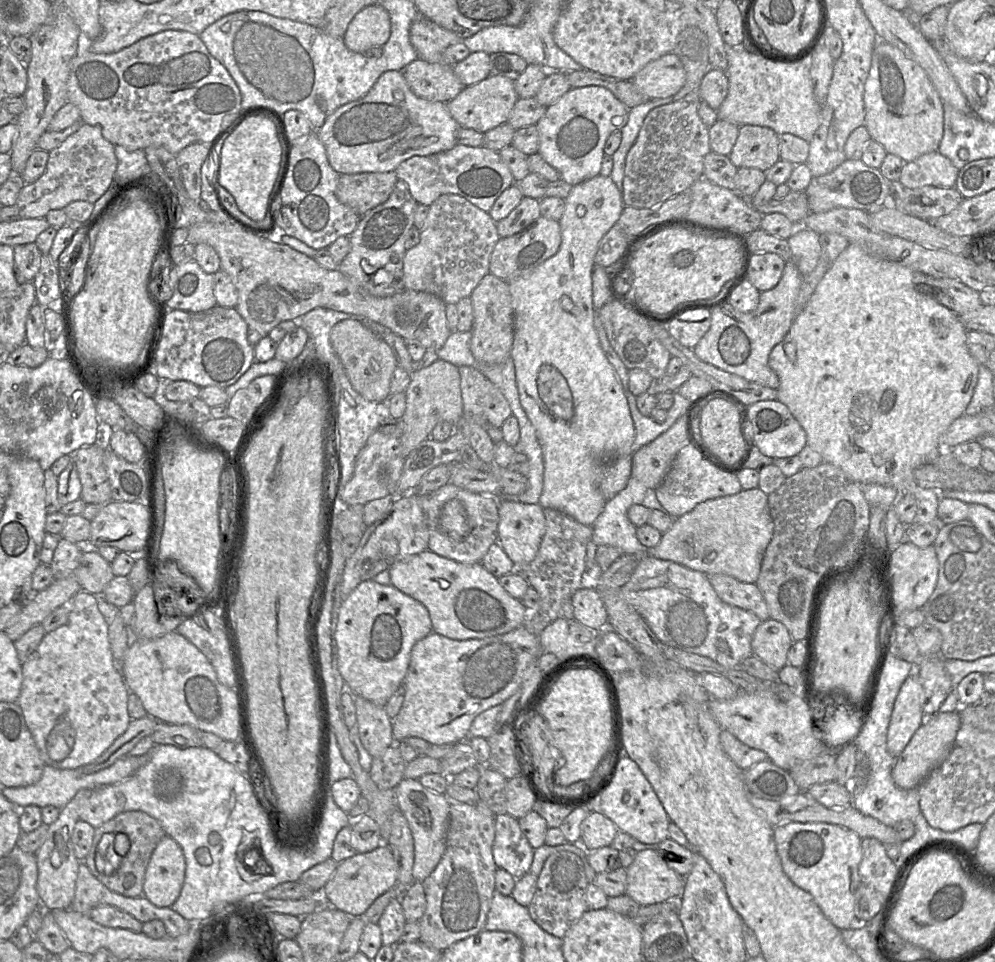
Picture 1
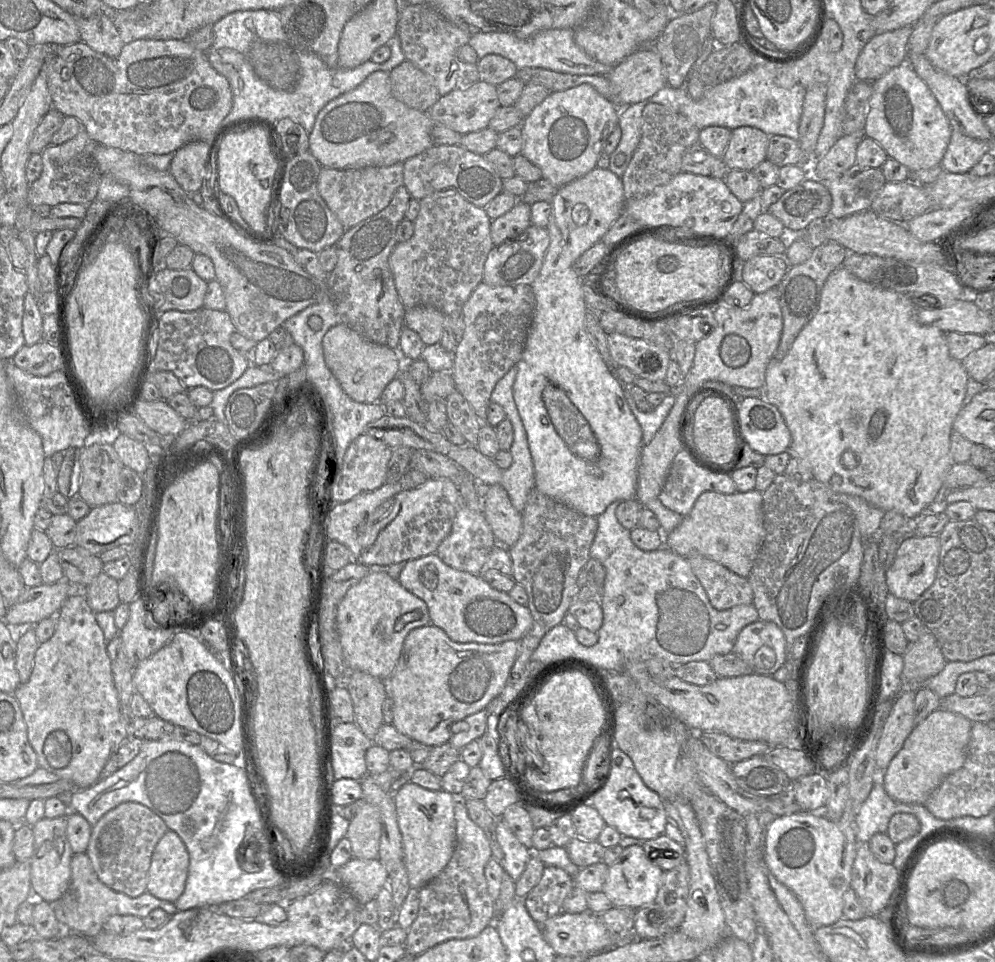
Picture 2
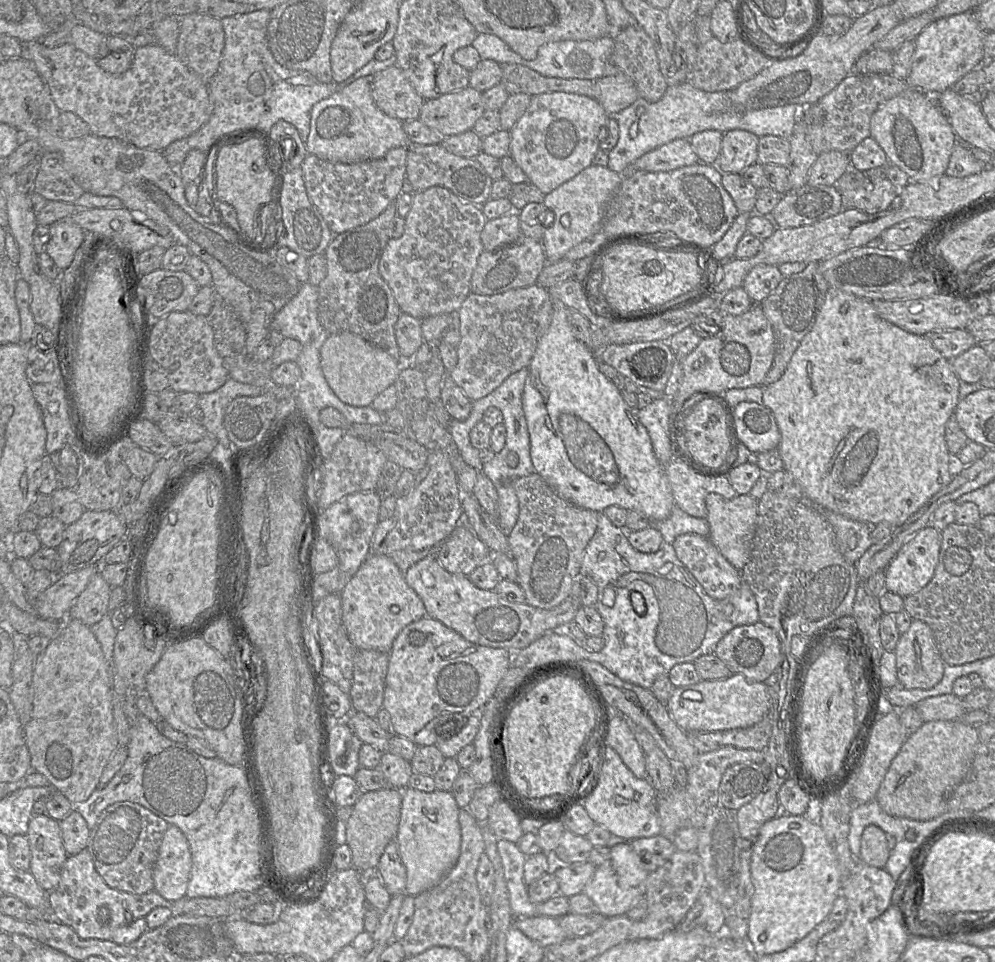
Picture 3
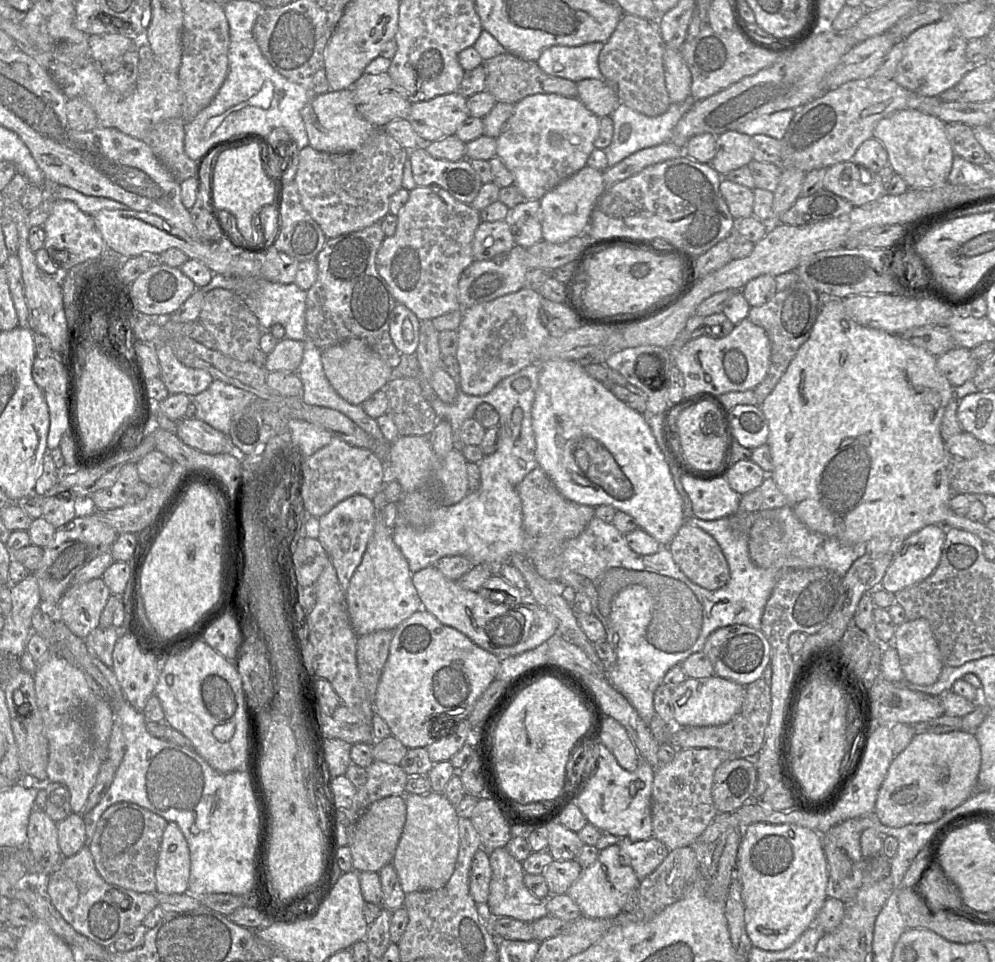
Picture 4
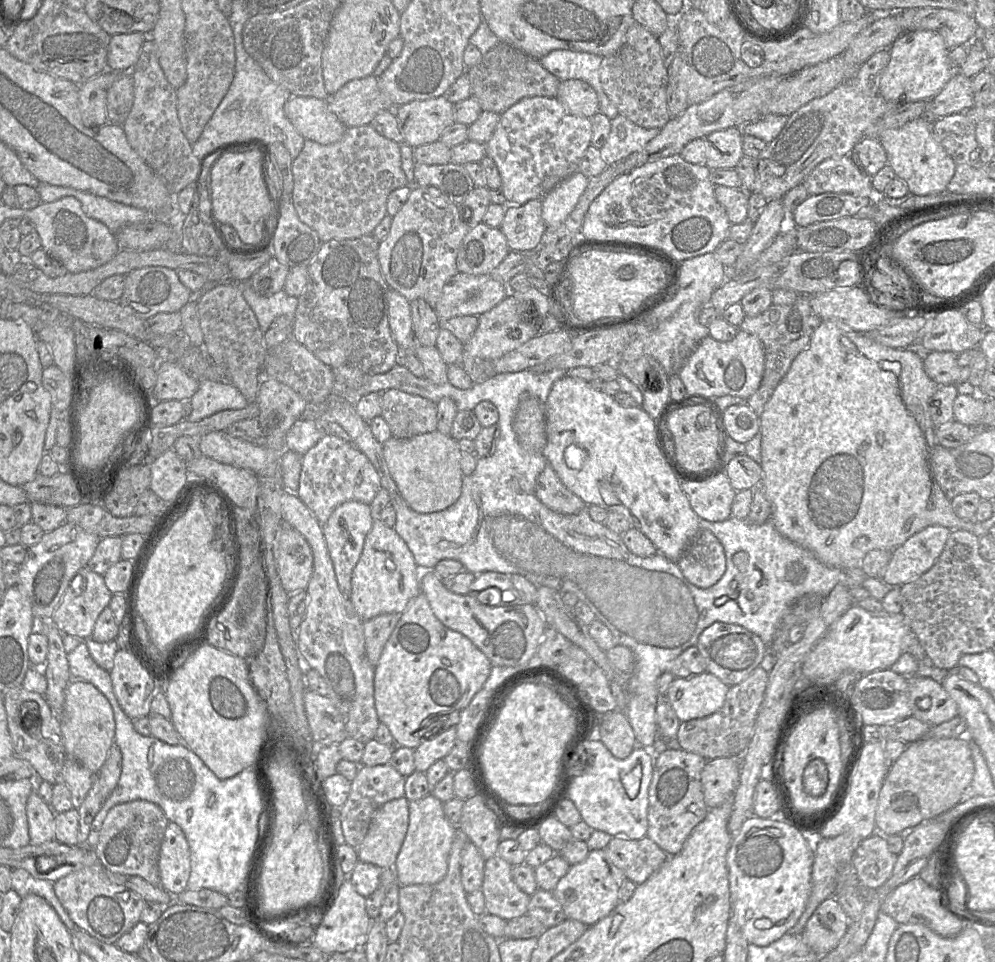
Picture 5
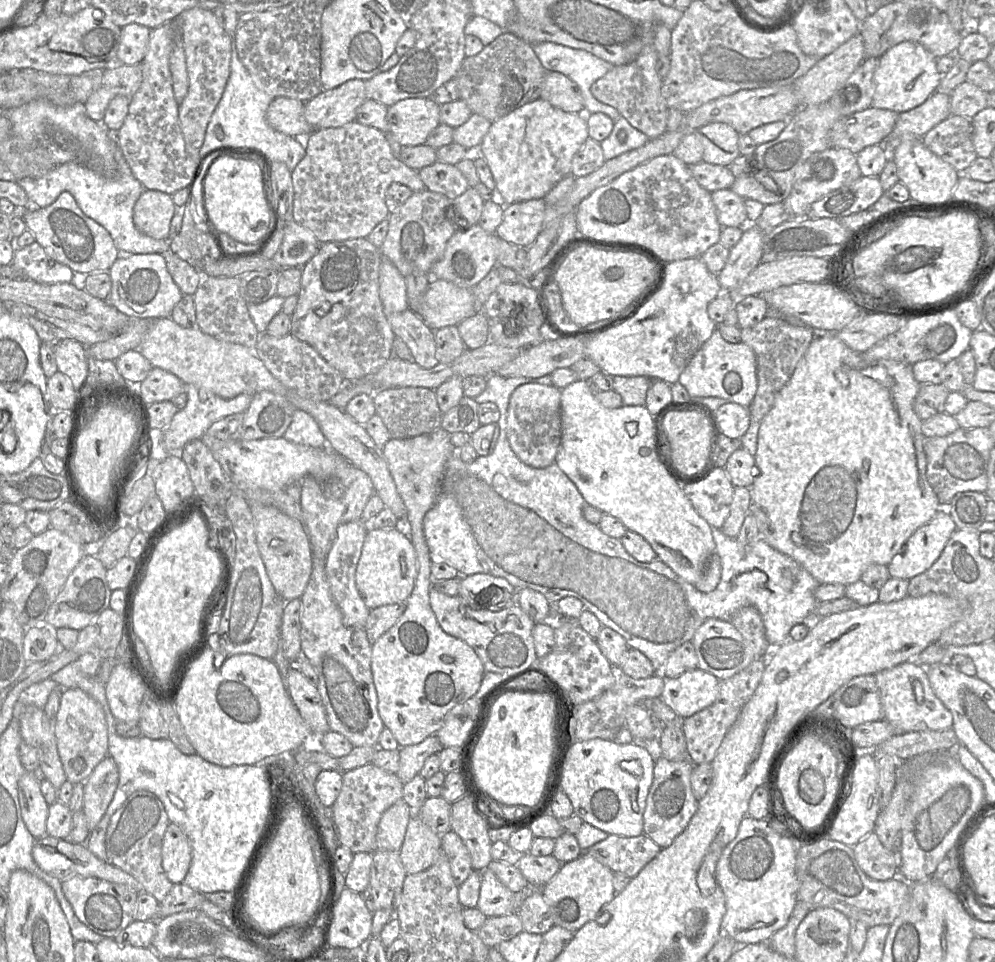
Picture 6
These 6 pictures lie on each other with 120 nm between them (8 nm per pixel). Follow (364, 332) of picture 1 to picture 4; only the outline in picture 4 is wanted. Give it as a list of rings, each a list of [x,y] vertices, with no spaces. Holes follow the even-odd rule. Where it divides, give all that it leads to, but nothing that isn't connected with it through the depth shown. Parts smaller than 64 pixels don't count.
[[[350,338],[321,351],[323,370],[329,383],[350,404],[361,405],[391,380],[393,368],[360,339]]]

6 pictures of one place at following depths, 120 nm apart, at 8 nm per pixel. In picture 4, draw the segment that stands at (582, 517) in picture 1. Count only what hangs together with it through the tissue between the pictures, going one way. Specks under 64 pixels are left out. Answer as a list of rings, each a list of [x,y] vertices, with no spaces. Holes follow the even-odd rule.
[[[584,166],[548,191],[539,200],[542,209],[542,239],[550,243],[563,243],[583,234],[589,225],[592,211],[606,188],[602,171]],[[543,361],[532,407],[535,457],[555,488],[567,500],[596,508],[609,505],[632,516],[661,546],[669,546],[685,523],[683,501],[675,488],[669,465],[642,413],[619,400],[602,381],[590,376],[577,361]]]

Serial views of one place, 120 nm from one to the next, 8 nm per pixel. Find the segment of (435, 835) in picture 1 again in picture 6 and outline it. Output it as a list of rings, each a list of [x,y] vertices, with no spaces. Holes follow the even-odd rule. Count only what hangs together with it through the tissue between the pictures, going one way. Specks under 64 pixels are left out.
[[[412,811],[400,849],[401,862],[406,873],[415,874],[428,869],[442,852],[441,835],[424,824],[417,812]]]

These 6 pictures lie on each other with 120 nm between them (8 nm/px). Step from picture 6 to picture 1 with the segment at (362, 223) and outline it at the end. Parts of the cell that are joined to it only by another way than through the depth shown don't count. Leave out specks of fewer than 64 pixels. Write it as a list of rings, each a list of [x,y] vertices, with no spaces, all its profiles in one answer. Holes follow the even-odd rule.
[[[395,171],[340,174],[336,196],[362,217],[389,198],[397,180]]]

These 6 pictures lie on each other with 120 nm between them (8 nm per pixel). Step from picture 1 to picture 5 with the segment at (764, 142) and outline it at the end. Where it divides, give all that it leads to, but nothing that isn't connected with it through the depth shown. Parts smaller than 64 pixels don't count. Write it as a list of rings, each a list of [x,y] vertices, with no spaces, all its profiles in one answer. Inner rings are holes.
[[[731,127],[715,131],[706,139],[706,165],[709,169],[734,169],[743,153],[743,131]]]

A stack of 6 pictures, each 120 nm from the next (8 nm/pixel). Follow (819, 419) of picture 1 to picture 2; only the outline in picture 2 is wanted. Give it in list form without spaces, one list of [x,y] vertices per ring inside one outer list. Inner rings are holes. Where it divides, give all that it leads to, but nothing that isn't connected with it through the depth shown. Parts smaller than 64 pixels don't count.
[[[842,266],[837,268],[822,288],[816,313],[799,332],[787,355],[782,360],[774,357],[770,360],[763,387],[763,397],[778,408],[790,431],[790,455],[802,460],[811,469],[813,479],[836,492],[859,496],[885,512],[894,510],[906,518],[917,517],[935,501],[954,464],[950,454],[950,437],[955,418],[963,407],[969,379],[962,363],[950,355],[945,333],[934,326],[917,322],[917,308],[907,296],[862,281]]]

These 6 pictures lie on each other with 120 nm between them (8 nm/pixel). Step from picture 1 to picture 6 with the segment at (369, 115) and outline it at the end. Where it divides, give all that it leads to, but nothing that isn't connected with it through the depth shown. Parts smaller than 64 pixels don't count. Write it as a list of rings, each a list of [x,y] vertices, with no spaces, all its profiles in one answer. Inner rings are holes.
[[[276,97],[270,103],[266,120],[275,130],[297,139],[306,138],[314,129],[304,115],[305,102],[288,97]]]

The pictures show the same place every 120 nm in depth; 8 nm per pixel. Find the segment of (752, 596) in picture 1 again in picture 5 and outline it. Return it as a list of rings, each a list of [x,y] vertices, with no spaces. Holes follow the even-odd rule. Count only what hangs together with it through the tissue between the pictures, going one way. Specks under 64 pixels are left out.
[[[700,529],[678,559],[677,565],[691,584],[709,588],[725,573],[723,546],[711,531]]]

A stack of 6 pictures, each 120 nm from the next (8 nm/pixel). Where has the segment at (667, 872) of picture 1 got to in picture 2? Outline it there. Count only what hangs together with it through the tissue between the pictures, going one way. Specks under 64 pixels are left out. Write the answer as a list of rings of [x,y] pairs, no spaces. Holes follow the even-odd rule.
[[[639,845],[625,847],[620,858],[608,868],[608,874],[602,891],[613,904],[613,907],[628,907],[637,909],[654,903],[663,870],[654,865]]]

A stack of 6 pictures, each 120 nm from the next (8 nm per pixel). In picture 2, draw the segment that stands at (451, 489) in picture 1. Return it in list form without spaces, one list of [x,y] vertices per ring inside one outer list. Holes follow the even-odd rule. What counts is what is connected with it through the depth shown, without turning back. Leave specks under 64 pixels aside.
[[[461,505],[448,536],[440,543],[435,554],[453,569],[480,574],[485,568],[491,551],[497,545],[493,532],[482,511],[472,511]]]

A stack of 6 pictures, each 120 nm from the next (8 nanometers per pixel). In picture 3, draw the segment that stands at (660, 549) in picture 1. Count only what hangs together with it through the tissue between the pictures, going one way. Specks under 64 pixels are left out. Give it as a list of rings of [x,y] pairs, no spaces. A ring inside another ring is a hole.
[[[709,493],[705,498],[705,503],[709,540],[737,570],[741,571],[750,556],[757,524],[758,500],[750,494],[736,495],[732,499],[725,499],[719,494]]]

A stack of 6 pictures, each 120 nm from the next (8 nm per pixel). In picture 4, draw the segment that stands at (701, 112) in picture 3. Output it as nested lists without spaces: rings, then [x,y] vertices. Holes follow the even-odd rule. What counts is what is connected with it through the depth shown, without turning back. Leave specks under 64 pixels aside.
[[[689,97],[684,102],[671,103],[665,113],[655,117],[646,116],[620,103],[610,115],[614,124],[612,142],[608,147],[603,149],[608,167],[616,165],[624,158],[639,150],[669,142],[676,124],[696,101],[698,100]],[[784,109],[764,114],[740,124],[736,131],[749,136],[763,134],[781,140],[798,109]]]

